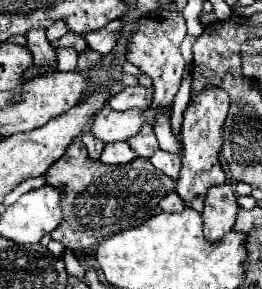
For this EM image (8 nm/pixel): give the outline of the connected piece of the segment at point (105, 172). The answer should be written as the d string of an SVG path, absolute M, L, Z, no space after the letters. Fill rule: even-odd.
M73 140L67 146L67 152L51 164L51 168L45 172L45 184L63 190L63 218L51 232L51 238L69 250L89 248L119 230L145 222L153 212L159 212L159 198L175 190L175 182L171 182L171 178L165 174L157 174L147 158L137 158L127 166L107 166L93 162L87 156L87 148L81 140ZM121 176L127 182L117 184Z

